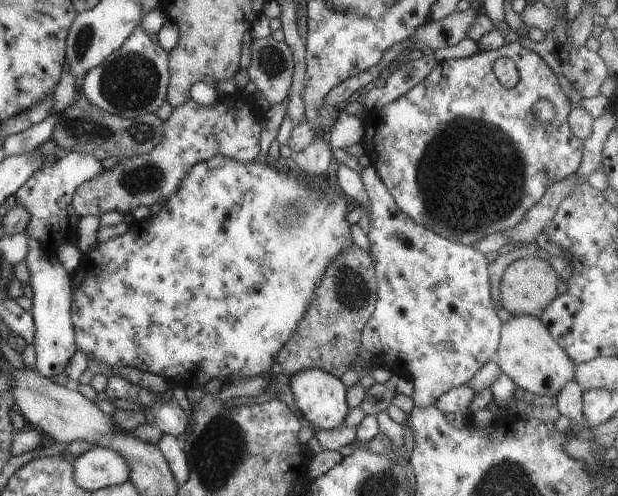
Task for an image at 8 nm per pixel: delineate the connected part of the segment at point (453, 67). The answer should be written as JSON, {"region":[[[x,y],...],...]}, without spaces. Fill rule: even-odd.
{"region":[[[517,40],[514,43],[504,43],[496,50],[477,50],[476,53],[469,57],[438,62],[434,69],[418,85],[414,85],[404,95],[400,95],[398,99],[390,101],[382,109],[370,109],[367,111],[365,119],[362,121],[363,135],[361,144],[364,147],[365,155],[368,155],[372,163],[371,167],[376,171],[378,178],[386,187],[388,194],[394,199],[397,210],[401,210],[417,225],[423,226],[425,229],[436,233],[436,235],[440,235],[440,237],[444,237],[446,240],[463,245],[471,245],[486,235],[502,232],[504,229],[514,227],[524,217],[524,213],[542,198],[544,191],[552,183],[561,181],[578,169],[583,146],[581,141],[572,135],[570,127],[568,127],[567,116],[570,111],[572,111],[572,105],[567,96],[564,95],[564,91],[560,89],[556,74],[553,74],[548,65],[534,51],[525,49]],[[499,57],[510,58],[516,64],[519,79],[518,83],[512,89],[504,89],[498,83],[492,71],[493,63]],[[539,99],[549,101],[552,103],[552,107],[554,107],[554,119],[547,125],[537,122],[532,115],[531,106]]]}

